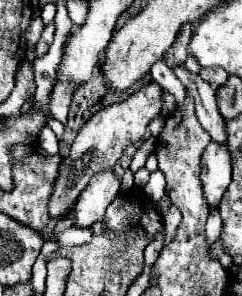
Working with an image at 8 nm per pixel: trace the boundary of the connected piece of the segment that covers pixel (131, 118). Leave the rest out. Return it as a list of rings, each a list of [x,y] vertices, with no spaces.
[[[150,82],[148,86],[142,86],[138,92],[134,92],[128,100],[100,110],[82,126],[82,130],[78,132],[78,136],[74,138],[74,142],[70,146],[68,158],[64,158],[58,168],[58,176],[54,180],[50,202],[48,202],[50,218],[60,220],[60,218],[68,216],[74,210],[74,204],[80,196],[80,188],[84,188],[96,172],[114,168],[114,164],[122,156],[124,148],[128,144],[144,138],[148,122],[152,118],[156,118],[162,110],[160,94],[162,94],[162,90],[158,88],[158,84]]]

